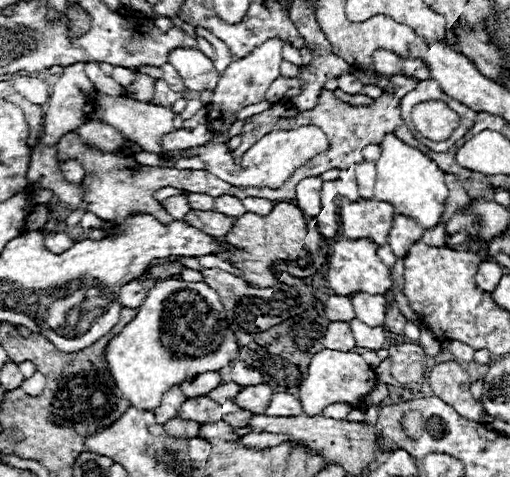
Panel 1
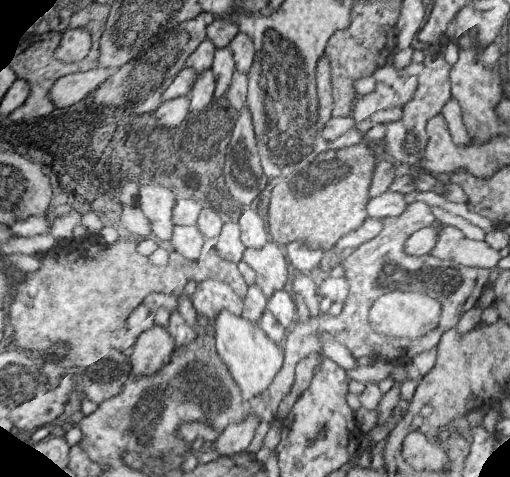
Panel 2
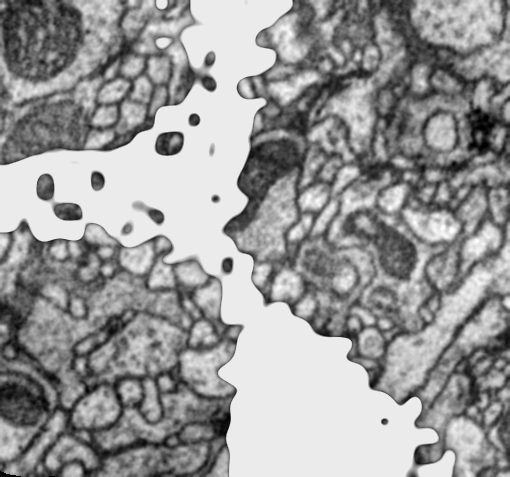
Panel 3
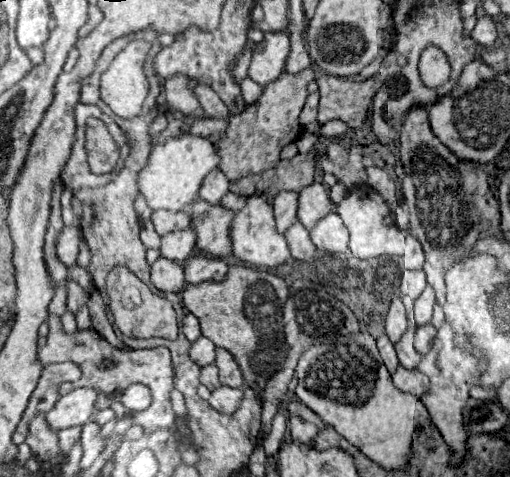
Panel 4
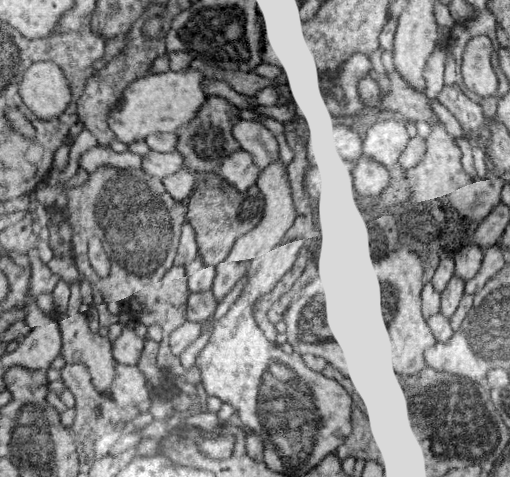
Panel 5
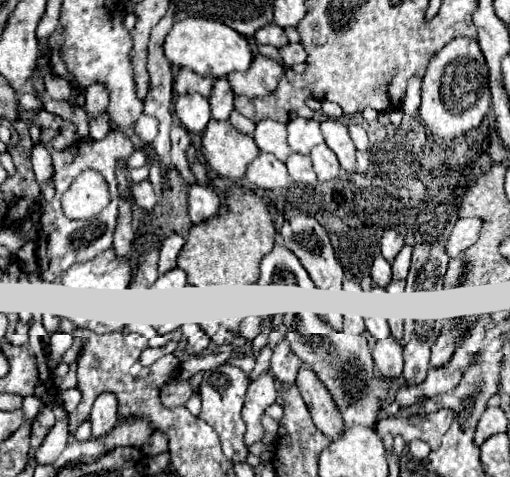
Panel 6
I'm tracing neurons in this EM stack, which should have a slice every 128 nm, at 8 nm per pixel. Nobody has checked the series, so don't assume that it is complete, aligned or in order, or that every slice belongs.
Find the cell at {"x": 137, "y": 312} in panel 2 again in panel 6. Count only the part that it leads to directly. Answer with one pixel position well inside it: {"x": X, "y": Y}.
{"x": 295, "y": 53}

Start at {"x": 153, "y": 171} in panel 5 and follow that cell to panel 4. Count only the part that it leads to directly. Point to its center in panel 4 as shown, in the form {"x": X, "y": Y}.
{"x": 177, "y": 246}

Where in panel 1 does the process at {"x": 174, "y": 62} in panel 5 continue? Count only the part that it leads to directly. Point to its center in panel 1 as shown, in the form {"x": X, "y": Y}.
{"x": 458, "y": 197}

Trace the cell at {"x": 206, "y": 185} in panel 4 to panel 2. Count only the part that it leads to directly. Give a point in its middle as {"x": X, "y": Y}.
{"x": 252, "y": 307}

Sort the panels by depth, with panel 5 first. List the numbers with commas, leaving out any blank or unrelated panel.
5, 1, 4, 3, 2, 6

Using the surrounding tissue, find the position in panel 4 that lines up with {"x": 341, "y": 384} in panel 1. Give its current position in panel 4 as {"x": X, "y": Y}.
{"x": 377, "y": 222}

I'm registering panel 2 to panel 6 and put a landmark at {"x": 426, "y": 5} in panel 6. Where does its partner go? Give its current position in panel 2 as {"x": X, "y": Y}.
{"x": 7, "y": 274}

